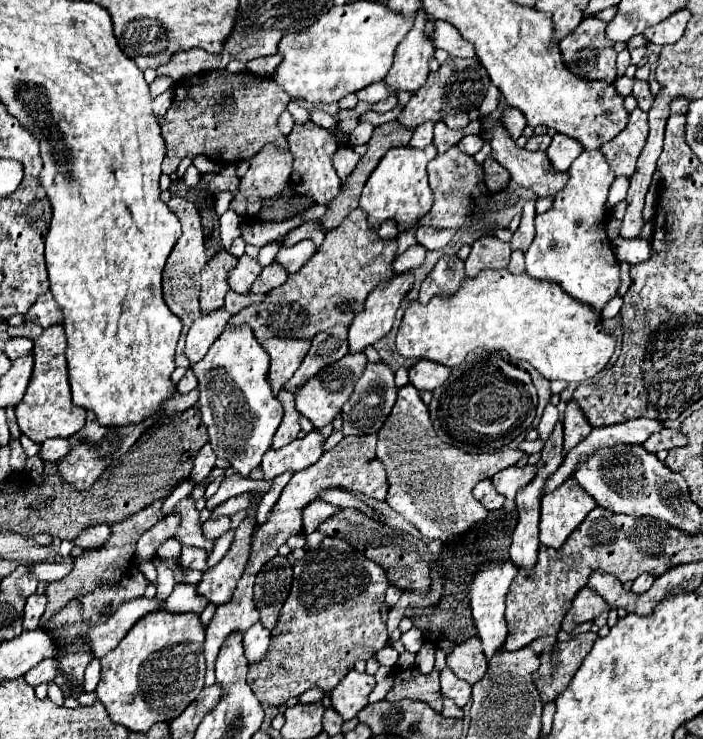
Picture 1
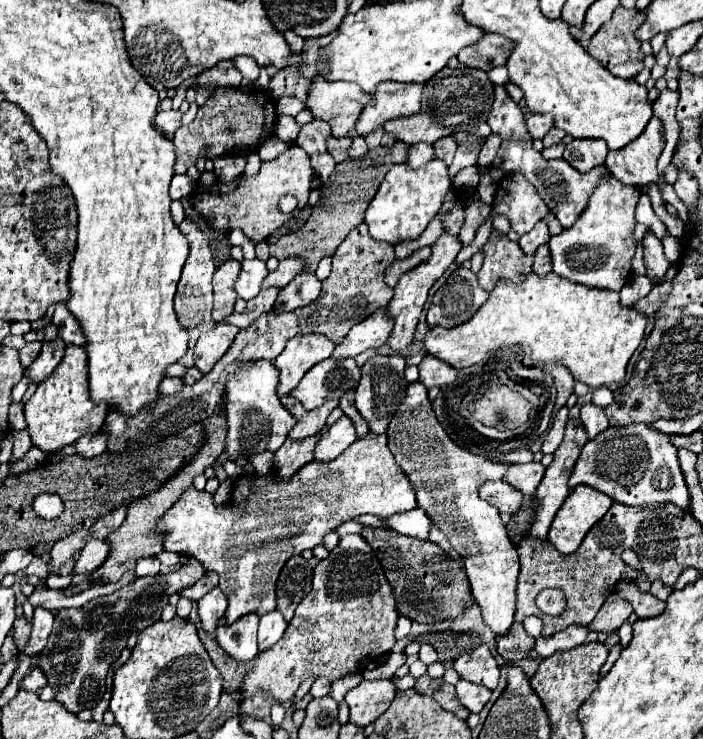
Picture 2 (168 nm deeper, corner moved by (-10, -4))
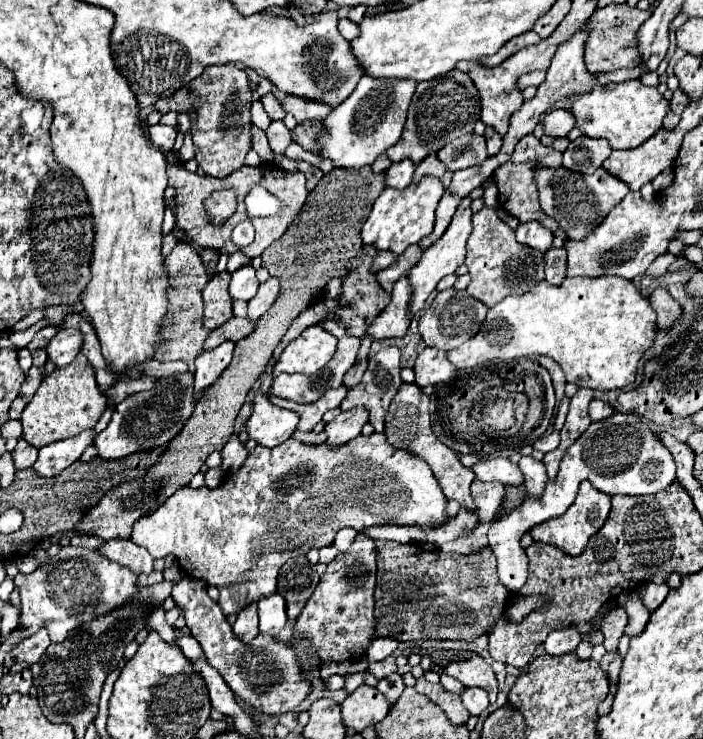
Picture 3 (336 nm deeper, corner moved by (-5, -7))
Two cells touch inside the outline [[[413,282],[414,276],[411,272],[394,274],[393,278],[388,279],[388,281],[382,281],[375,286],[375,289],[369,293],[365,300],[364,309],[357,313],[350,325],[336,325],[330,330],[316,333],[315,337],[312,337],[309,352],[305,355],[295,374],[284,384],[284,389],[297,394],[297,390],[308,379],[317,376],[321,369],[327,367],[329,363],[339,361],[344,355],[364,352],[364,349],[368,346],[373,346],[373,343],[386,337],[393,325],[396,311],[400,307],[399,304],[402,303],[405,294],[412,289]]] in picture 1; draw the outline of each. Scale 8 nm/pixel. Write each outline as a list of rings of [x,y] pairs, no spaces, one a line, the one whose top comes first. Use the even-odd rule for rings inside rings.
[[[411,272],[394,274],[393,278],[388,281],[382,281],[375,289],[369,293],[365,300],[364,309],[357,313],[353,322],[348,325],[348,334],[346,341],[348,342],[348,354],[364,352],[368,346],[373,346],[373,343],[379,339],[386,337],[389,333],[396,315],[398,307],[406,293],[412,289],[414,276]]]
[[[344,324],[316,333],[315,337],[312,337],[309,352],[295,374],[284,384],[284,389],[297,394],[297,390],[308,379],[317,376],[321,369],[327,367],[329,363],[339,361],[344,355],[348,355],[346,334],[348,334],[348,326]]]

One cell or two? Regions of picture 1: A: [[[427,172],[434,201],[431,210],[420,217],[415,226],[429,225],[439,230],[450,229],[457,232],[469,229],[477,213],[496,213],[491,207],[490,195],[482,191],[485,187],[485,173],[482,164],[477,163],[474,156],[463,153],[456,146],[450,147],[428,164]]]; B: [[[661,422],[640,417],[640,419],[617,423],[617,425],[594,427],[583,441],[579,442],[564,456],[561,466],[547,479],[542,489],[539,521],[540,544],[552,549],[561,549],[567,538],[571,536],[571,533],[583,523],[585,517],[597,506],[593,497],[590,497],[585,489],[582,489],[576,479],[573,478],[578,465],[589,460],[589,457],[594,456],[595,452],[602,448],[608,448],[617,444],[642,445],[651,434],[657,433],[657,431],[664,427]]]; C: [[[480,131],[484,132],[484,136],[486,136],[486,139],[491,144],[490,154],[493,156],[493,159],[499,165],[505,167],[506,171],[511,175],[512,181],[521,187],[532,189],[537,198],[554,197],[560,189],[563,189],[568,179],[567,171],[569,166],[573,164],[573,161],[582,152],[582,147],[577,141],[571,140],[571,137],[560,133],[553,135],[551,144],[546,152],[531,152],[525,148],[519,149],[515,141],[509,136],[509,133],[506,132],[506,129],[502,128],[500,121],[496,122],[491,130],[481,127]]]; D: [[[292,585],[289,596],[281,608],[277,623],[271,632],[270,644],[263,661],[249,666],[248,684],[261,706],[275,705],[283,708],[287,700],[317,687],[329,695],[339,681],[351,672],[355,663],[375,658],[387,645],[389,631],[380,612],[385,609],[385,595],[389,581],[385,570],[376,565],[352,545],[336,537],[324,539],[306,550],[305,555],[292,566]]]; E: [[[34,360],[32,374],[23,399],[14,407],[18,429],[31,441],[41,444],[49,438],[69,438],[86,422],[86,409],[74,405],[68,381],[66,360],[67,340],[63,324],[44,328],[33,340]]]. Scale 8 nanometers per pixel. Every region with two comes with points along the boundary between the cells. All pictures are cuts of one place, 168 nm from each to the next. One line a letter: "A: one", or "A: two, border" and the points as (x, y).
A: one
B: two, border (572, 477), (565, 480), (552, 491), (542, 494)
C: two, border (546, 152), (548, 162), (557, 171), (566, 172)
D: one
E: one

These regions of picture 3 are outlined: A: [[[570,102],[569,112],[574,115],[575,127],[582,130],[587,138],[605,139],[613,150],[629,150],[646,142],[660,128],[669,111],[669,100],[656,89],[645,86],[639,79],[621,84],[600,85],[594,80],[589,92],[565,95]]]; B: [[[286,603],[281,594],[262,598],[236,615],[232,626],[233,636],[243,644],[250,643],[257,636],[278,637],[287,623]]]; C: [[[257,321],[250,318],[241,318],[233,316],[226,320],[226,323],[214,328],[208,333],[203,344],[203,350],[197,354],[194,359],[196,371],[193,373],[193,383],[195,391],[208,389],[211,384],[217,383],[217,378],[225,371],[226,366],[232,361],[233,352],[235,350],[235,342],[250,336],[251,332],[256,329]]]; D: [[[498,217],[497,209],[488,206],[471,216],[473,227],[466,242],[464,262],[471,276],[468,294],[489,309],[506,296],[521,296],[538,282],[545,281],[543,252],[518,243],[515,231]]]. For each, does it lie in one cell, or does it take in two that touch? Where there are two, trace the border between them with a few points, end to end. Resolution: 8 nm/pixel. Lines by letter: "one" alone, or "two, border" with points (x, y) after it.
A: one
B: two, border (257, 603), (256, 611), (259, 634)
C: two, border (234, 342), (231, 339), (226, 339), (215, 347), (203, 349)
D: one

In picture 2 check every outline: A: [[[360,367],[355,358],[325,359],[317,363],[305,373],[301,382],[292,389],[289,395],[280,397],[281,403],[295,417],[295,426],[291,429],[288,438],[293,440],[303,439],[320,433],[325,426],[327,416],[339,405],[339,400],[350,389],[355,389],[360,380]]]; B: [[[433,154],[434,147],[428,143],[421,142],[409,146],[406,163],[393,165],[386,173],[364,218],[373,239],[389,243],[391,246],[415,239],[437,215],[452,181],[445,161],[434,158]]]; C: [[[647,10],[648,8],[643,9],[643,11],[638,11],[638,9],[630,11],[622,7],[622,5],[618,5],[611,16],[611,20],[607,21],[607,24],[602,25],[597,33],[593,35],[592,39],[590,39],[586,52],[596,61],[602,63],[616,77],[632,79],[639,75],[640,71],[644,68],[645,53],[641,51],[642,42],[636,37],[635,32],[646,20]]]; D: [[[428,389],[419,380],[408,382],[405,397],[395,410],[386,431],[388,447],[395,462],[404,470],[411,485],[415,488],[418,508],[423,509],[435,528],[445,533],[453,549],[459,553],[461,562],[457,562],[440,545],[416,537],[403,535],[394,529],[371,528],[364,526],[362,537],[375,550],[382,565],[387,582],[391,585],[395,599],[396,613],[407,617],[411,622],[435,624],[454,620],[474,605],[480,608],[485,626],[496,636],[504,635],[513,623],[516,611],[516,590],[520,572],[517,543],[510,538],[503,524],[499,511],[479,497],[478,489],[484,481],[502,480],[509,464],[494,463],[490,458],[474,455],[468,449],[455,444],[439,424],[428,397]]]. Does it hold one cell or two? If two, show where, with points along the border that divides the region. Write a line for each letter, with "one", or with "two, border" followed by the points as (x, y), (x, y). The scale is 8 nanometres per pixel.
A: two, border (289, 394), (307, 409), (315, 408), (325, 400), (338, 400)
B: two, border (434, 158), (418, 168), (411, 168), (405, 164)
C: one
D: two, border (462, 560), (468, 582), (475, 604)

